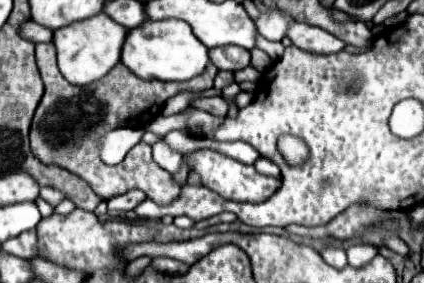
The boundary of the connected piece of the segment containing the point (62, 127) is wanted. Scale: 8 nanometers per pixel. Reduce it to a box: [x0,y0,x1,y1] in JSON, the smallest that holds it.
[29,44,217,204]

